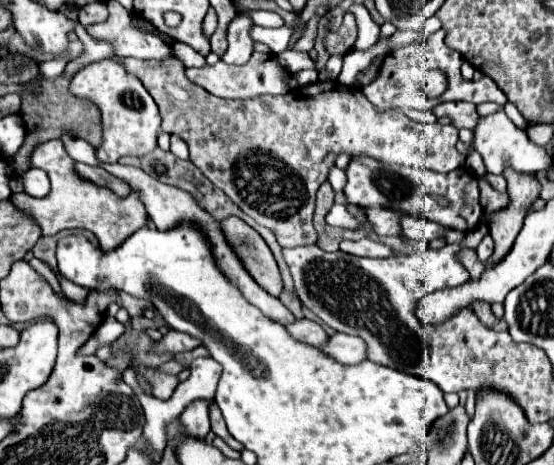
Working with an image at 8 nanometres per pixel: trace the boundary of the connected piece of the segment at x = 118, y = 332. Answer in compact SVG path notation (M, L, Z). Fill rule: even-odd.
M107 317L105 323L99 325L97 335L93 335L91 341L89 341L89 345L85 345L85 353L87 355L93 355L99 345L113 343L115 339L119 339L123 335L123 331L125 331L125 325L123 323L119 323L115 317Z

